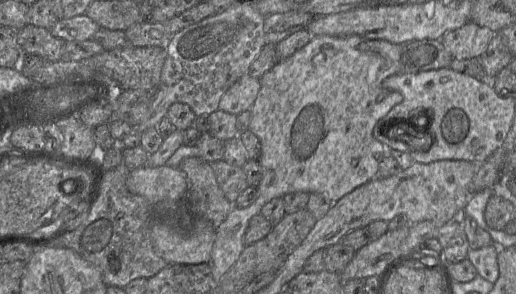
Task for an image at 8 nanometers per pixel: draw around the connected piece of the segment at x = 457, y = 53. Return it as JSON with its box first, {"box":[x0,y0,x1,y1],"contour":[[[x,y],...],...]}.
{"box":[441,21,494,59],"contour":[[[469,21],[462,27],[445,33],[441,42],[453,59],[479,58],[486,51],[494,34],[488,27]]]}

